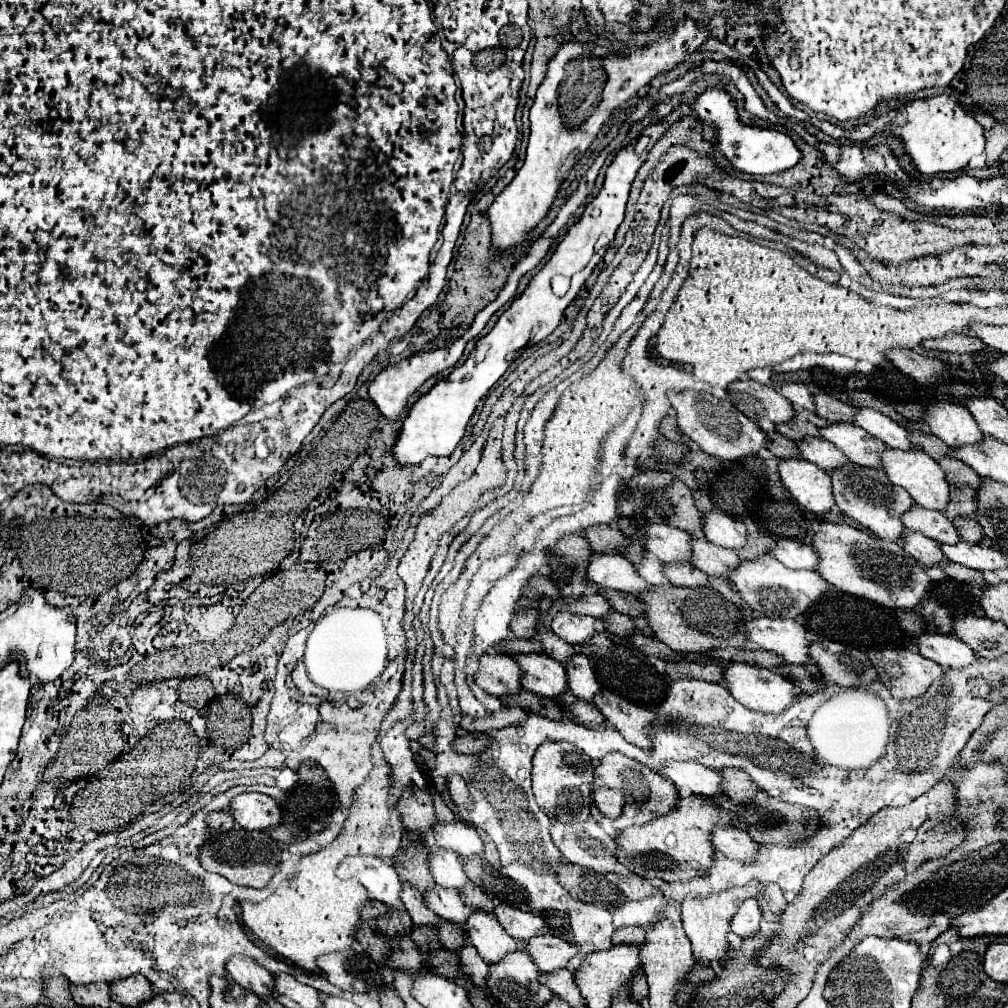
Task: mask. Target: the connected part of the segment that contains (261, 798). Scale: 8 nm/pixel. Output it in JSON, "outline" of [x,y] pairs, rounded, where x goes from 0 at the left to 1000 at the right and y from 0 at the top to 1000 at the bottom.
{"outline":[[[240,787],[228,793],[228,805],[232,816],[240,822],[268,822],[278,816],[278,801],[274,795],[260,787]]]}

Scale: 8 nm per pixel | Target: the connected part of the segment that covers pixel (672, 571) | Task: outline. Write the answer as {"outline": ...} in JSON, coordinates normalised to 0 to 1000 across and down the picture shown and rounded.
{"outline":[[[677,559],[659,561],[657,568],[669,580],[679,580],[679,582],[694,582],[694,580],[698,580],[698,582],[702,582],[702,570],[696,568],[694,564],[690,564],[688,561],[677,561]]]}

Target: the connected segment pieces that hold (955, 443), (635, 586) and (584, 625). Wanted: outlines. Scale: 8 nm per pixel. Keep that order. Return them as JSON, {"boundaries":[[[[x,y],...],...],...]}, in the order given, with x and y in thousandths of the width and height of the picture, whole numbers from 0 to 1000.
{"boundaries":[[[[940,398],[923,400],[917,408],[917,422],[921,422],[921,426],[940,443],[954,443],[974,436],[966,414],[962,414],[962,408]]],[[[587,549],[583,555],[583,572],[603,584],[621,586],[627,590],[637,588],[645,580],[629,566],[629,561],[615,549]]],[[[554,606],[548,614],[546,624],[565,640],[583,636],[591,628],[591,614],[583,610],[571,610],[565,606]]]]}

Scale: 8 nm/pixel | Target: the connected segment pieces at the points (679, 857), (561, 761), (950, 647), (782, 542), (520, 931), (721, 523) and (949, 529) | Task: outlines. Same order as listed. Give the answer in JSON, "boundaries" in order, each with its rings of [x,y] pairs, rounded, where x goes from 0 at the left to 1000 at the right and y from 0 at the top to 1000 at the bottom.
{"boundaries":[[[[675,793],[669,807],[651,811],[651,814],[643,814],[641,818],[627,818],[613,824],[609,832],[613,842],[607,848],[639,872],[653,870],[657,874],[683,874],[706,858],[708,840],[704,836],[704,822],[710,814],[724,816],[726,813],[718,811],[718,803],[710,801],[704,793]]],[[[540,735],[528,751],[528,785],[534,801],[558,816],[581,814],[585,811],[587,791],[587,755],[571,739],[562,735]]],[[[917,626],[907,636],[909,636],[915,652],[925,654],[935,662],[950,662],[952,664],[952,662],[958,662],[968,656],[964,644],[946,630]]],[[[772,535],[764,543],[764,551],[784,564],[810,564],[812,559],[810,547],[788,535]]],[[[496,896],[492,898],[490,902],[490,908],[492,912],[496,914],[496,918],[502,922],[502,926],[514,934],[520,934],[520,932],[526,932],[530,928],[538,928],[538,926],[544,926],[542,922],[542,914],[532,906],[524,906],[524,904],[518,904],[514,900],[508,900],[504,896]]],[[[704,507],[696,511],[696,523],[704,539],[724,545],[732,545],[740,541],[740,523],[730,513],[724,513],[714,507]]],[[[907,501],[895,511],[895,519],[899,525],[913,527],[919,533],[933,537],[933,539],[946,541],[952,537],[944,517],[935,507],[927,507],[927,505],[923,507],[923,505],[915,505],[913,501]]]]}

